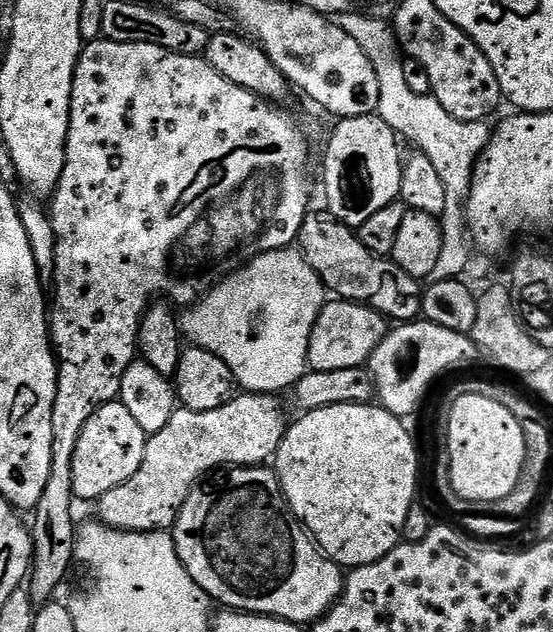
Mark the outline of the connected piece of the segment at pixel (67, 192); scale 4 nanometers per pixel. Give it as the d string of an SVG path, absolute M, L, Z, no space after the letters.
M101 37L87 42L82 49L82 56L78 58L76 65L76 73L72 81L72 105L70 106L70 128L68 129L68 141L66 142L66 160L64 161L64 169L62 176L58 182L52 196L54 204L48 207L49 217L52 226L55 229L55 273L54 283L52 286L52 302L48 307L48 326L50 328L50 337L53 343L54 354L58 362L58 396L54 402L52 409L52 469L48 469L48 483L44 485L44 493L40 497L40 501L34 506L32 518L34 524L29 524L28 530L30 540L34 546L34 560L32 562L32 574L28 579L28 590L30 598L34 601L46 601L51 598L50 595L62 582L66 579L66 574L70 571L70 565L75 562L74 544L76 536L76 522L74 523L74 506L76 500L74 490L72 489L72 457L76 453L76 441L80 441L80 433L84 429L84 425L92 417L92 413L99 411L106 403L115 402L120 393L120 381L124 377L124 373L128 369L128 365L133 363L138 350L138 327L142 324L142 317L146 313L147 307L155 302L159 297L169 301L171 304L186 303L185 305L193 305L210 290L211 287L217 287L219 283L228 275L233 275L239 267L251 263L257 255L263 255L269 251L280 251L289 248L295 242L300 233L301 226L304 225L306 216L311 210L310 207L310 175L306 172L306 162L310 159L310 147L306 144L306 135L298 128L298 123L286 111L281 111L281 106L275 105L271 100L261 99L256 93L252 93L248 89L244 89L240 85L236 85L228 77L224 77L220 73L216 73L216 69L212 69L212 65L207 63L205 58L197 55L181 55L180 53L172 53L168 49L164 49L160 45L148 45L147 43L121 43L120 41L112 41L111 39L103 39Z

